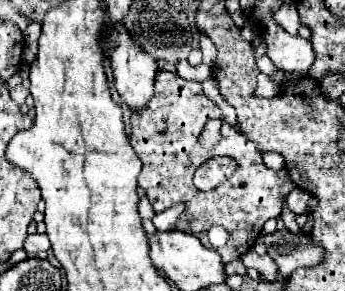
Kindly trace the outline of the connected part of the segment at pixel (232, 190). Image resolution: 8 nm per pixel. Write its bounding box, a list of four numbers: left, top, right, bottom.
[129,71,293,263]

